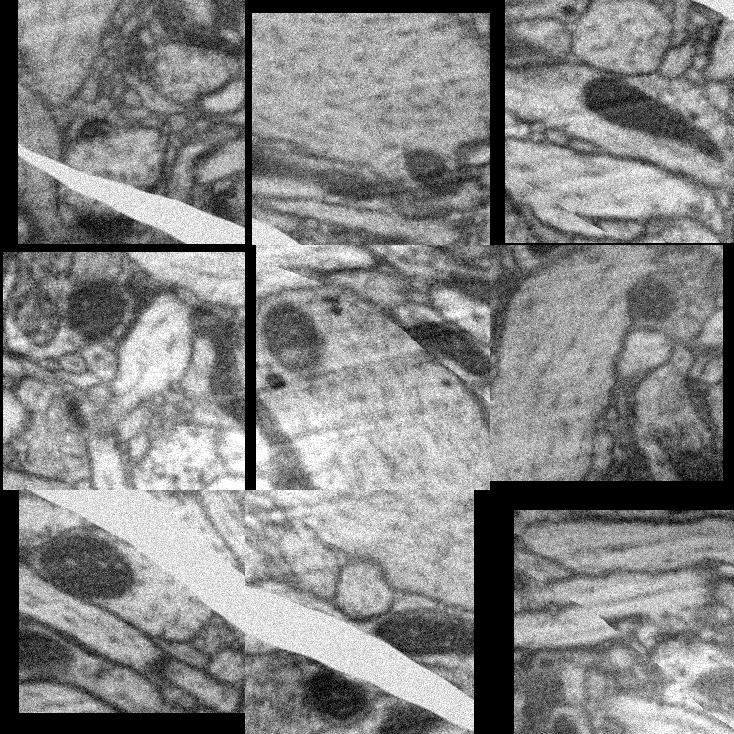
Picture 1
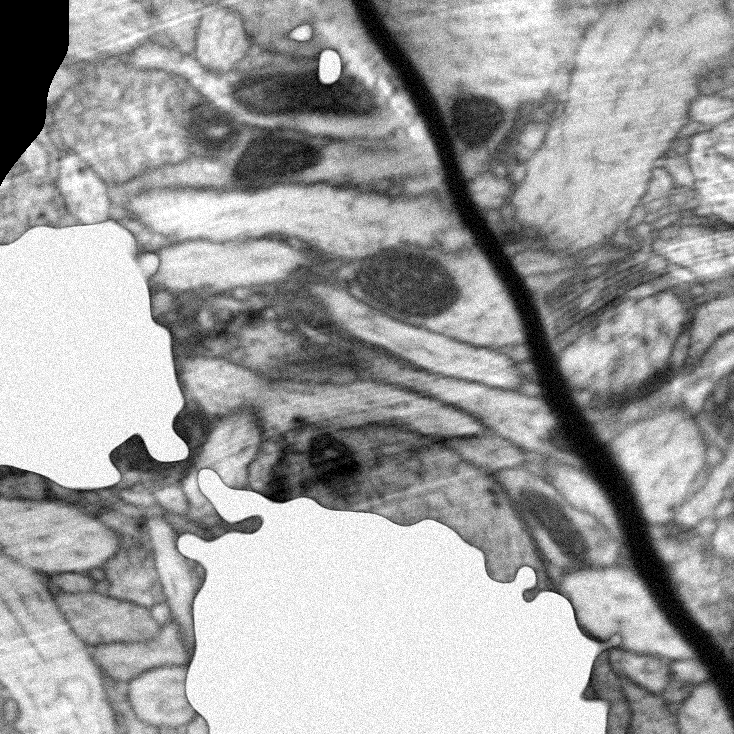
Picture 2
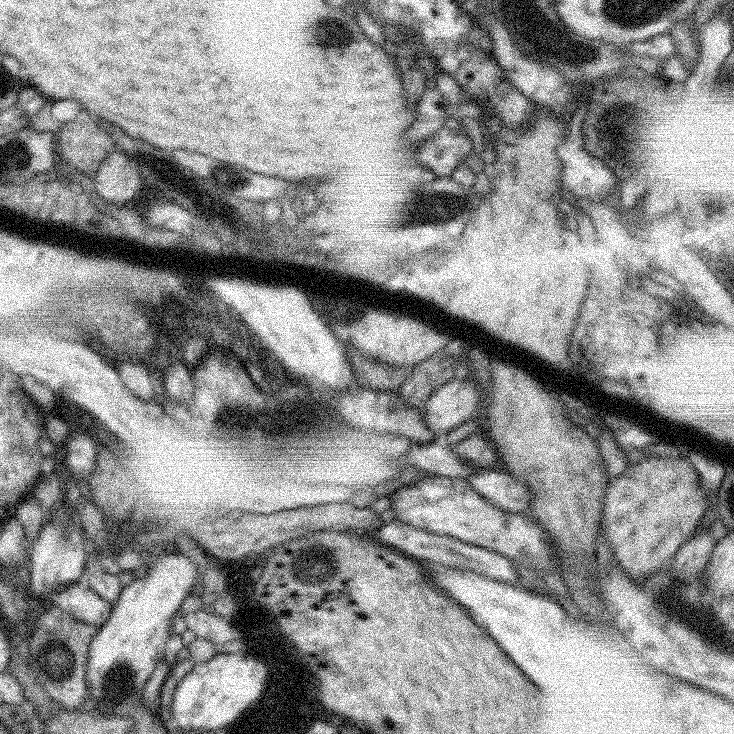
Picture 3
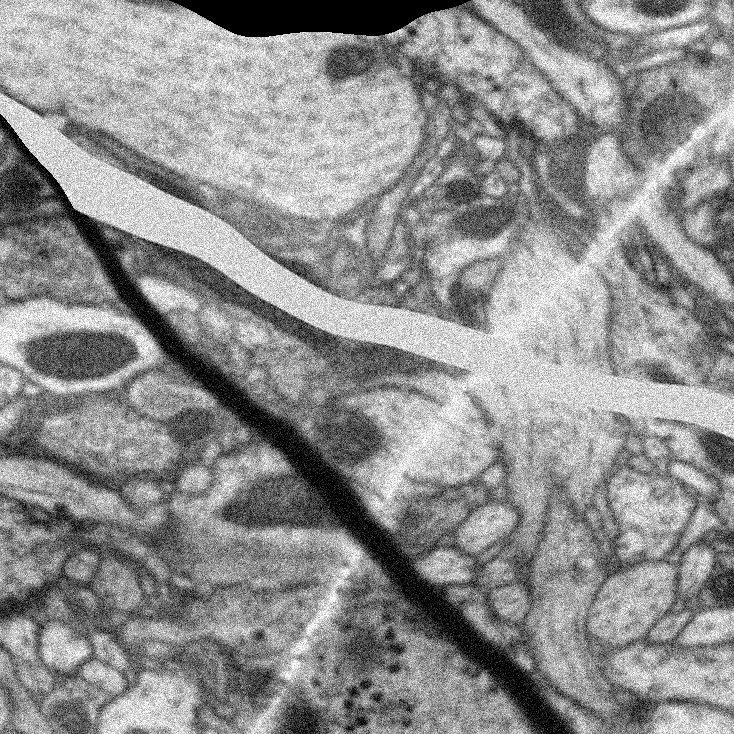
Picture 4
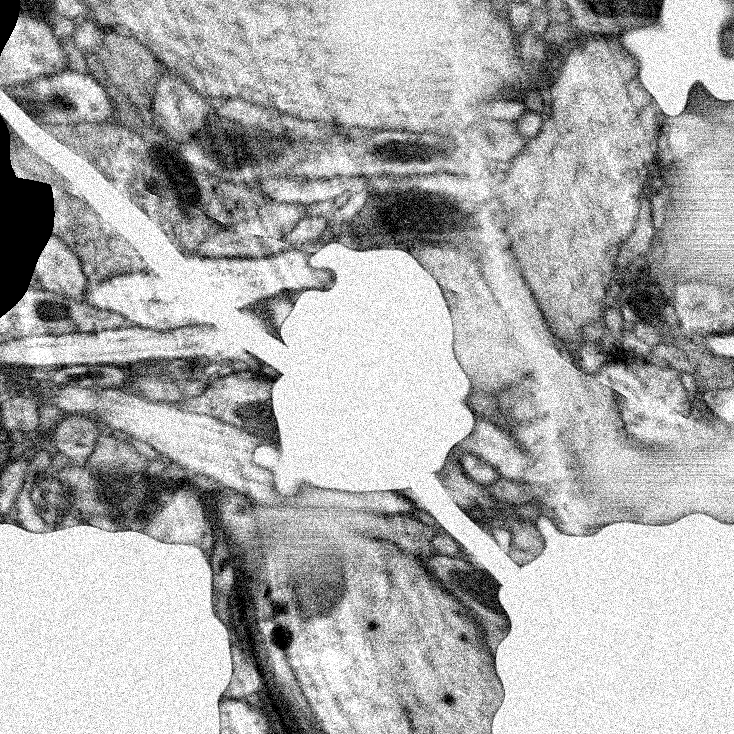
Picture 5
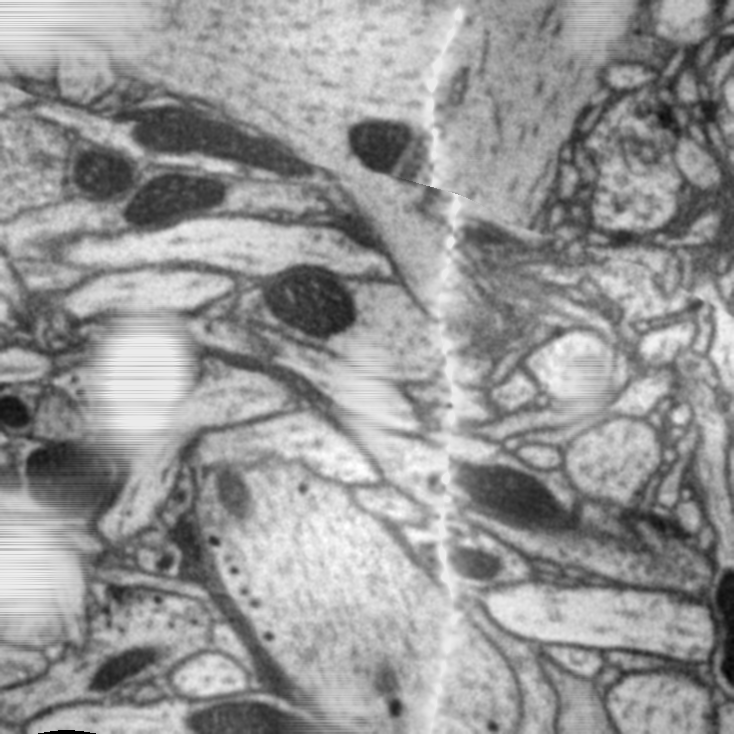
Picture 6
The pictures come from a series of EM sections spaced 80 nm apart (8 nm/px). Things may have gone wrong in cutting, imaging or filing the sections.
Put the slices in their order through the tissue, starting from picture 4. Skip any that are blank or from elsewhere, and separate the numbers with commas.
4, 3, 5, 1, 2, 6

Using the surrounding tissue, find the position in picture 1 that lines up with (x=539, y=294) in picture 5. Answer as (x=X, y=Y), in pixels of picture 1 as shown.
(x=32, y=94)

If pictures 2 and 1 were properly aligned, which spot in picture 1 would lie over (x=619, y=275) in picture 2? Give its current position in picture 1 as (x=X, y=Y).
(x=101, y=98)

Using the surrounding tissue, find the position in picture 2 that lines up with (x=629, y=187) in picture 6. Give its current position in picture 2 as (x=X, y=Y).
(x=725, y=189)

